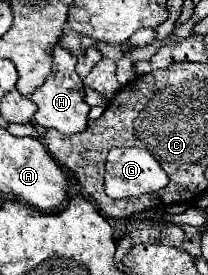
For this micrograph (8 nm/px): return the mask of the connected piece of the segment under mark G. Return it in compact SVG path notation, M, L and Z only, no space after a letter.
M114 148L108 154L104 178L110 198L136 198L168 184L158 160L142 148Z

